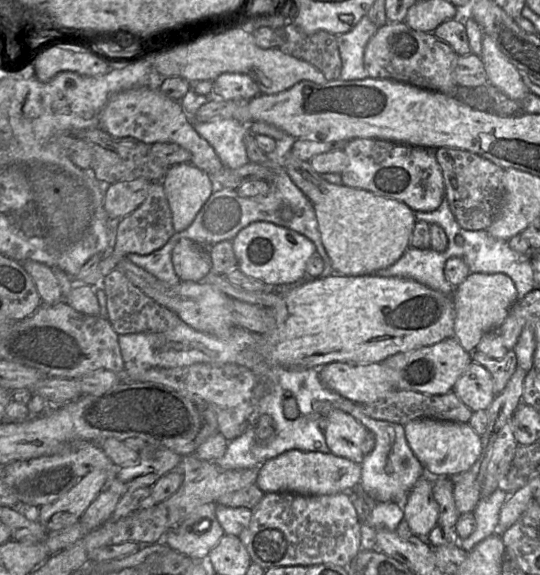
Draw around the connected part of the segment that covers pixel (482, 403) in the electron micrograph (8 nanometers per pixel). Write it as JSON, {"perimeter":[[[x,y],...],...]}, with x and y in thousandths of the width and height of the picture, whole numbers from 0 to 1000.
{"perimeter":[[[881,630],[867,637],[837,680],[874,717],[902,713],[919,689],[911,652]]]}

